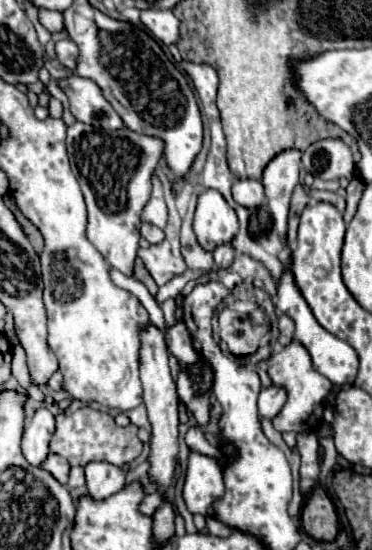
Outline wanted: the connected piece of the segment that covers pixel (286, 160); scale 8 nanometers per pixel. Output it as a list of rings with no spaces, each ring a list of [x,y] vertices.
[[[283,150],[277,154],[263,170],[263,186],[269,198],[269,212],[273,216],[275,226],[285,238],[287,232],[287,212],[293,188],[299,182],[299,166],[301,166],[301,150]]]

